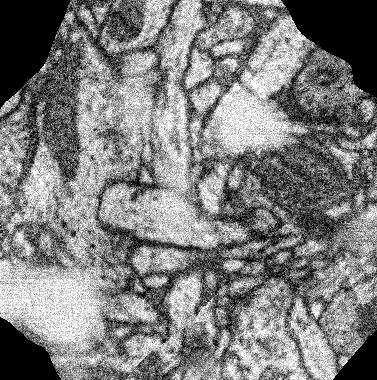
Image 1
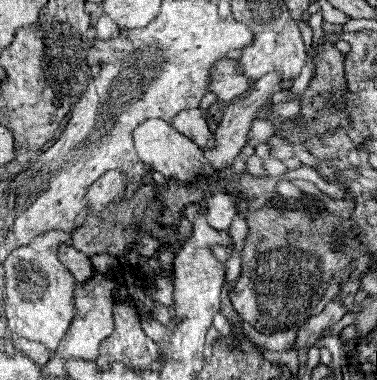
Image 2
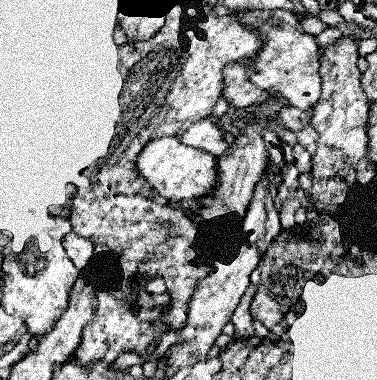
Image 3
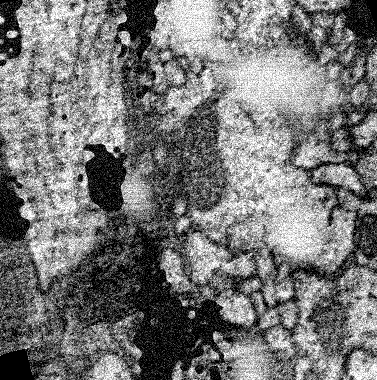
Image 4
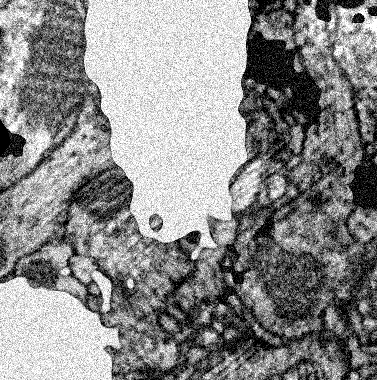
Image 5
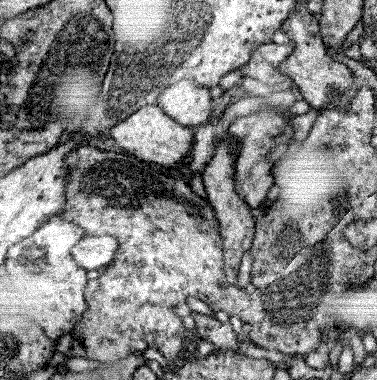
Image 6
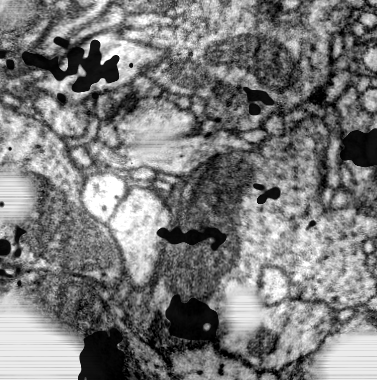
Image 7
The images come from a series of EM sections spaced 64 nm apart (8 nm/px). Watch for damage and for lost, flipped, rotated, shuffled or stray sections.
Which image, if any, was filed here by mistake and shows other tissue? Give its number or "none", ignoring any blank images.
4

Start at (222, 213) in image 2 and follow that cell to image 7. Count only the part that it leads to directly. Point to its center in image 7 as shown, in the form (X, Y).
(146, 121)

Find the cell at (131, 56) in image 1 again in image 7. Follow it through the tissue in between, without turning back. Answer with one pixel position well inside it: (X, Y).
(274, 287)

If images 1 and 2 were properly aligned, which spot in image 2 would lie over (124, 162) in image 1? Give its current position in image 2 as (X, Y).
(131, 171)

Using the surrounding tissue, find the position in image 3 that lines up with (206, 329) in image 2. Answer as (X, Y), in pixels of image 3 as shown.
(216, 339)

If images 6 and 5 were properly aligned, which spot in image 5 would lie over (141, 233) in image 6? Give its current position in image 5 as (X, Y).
(115, 255)

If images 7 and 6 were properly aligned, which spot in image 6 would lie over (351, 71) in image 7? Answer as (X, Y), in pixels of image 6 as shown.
(290, 377)

